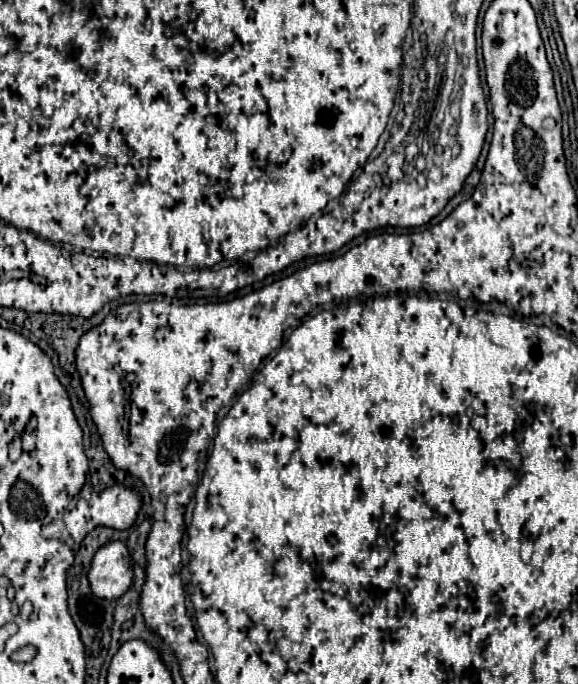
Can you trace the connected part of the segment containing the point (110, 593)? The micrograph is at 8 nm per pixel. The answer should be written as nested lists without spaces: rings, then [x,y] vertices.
[[[108,542],[102,546],[88,574],[92,592],[106,600],[118,600],[128,592],[134,580],[134,564],[124,542]]]

